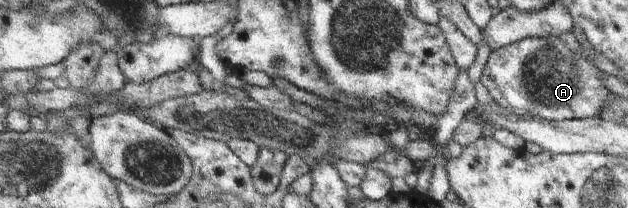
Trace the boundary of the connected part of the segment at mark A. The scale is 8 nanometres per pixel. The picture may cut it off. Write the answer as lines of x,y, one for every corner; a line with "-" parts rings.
549,36
546,38
529,38
500,50
491,51
481,77
481,83
487,88
495,104
499,104
508,112
517,115
534,115
558,122
568,119
599,117
602,107
607,102
606,94
609,93
602,86
600,80
602,74
603,72
600,72
583,56
571,52
563,38

